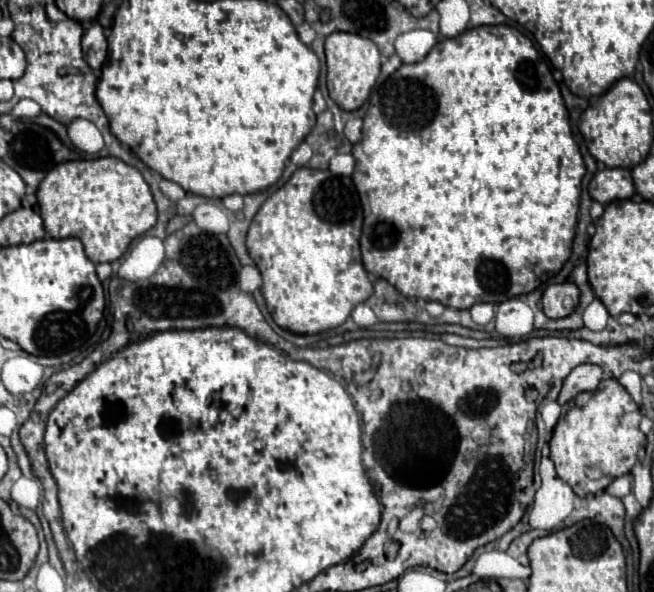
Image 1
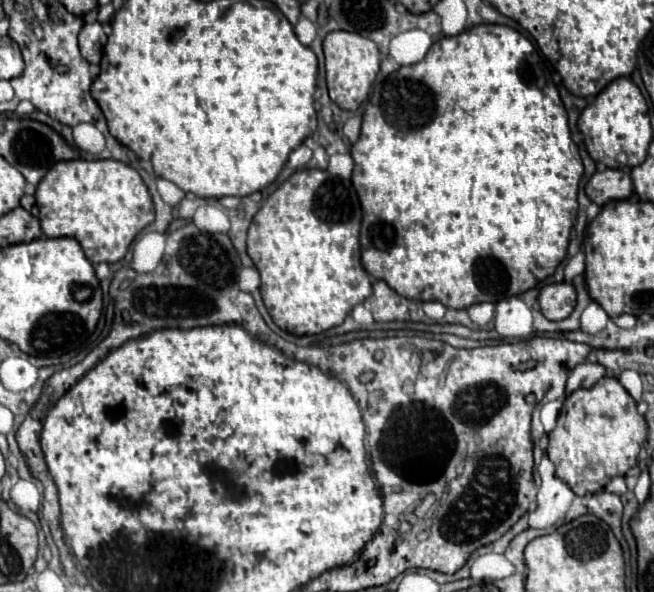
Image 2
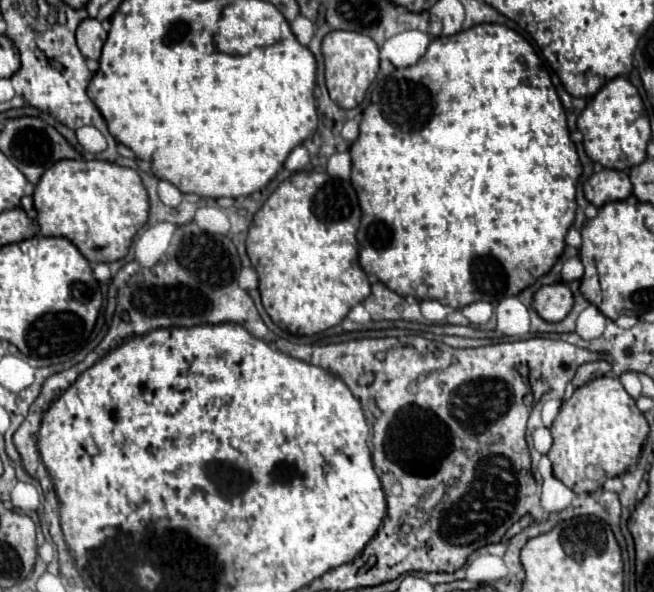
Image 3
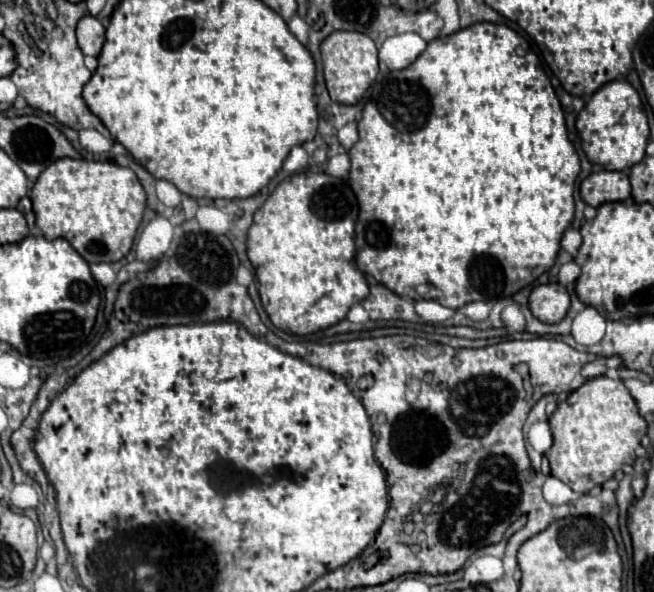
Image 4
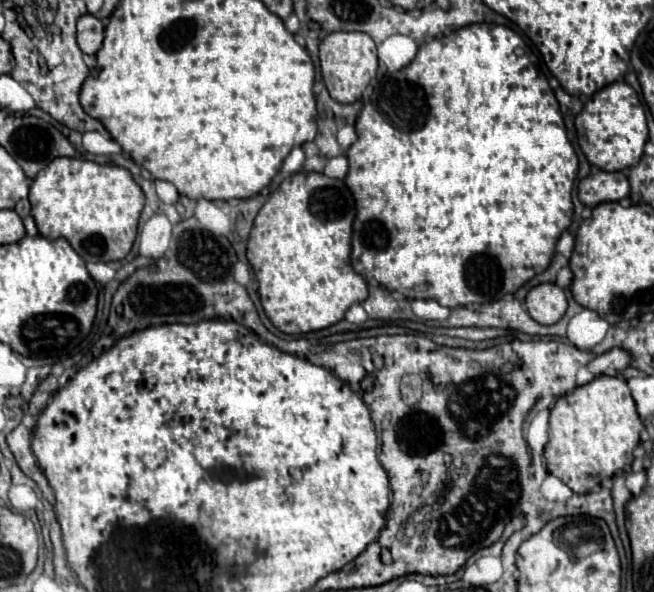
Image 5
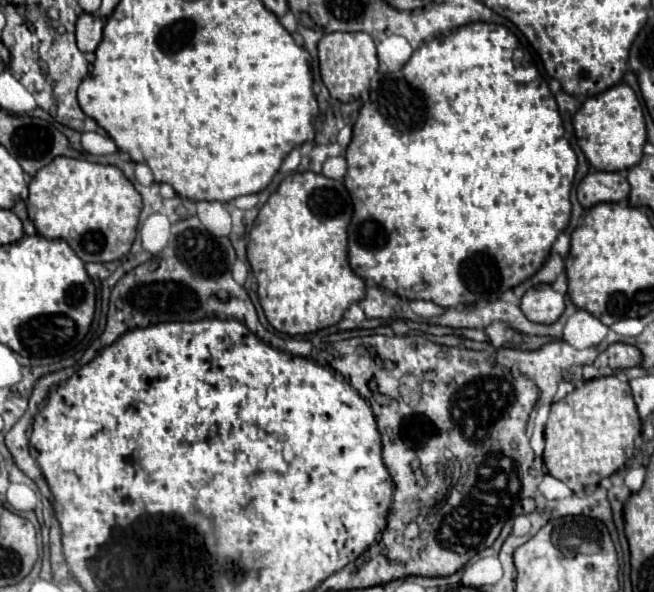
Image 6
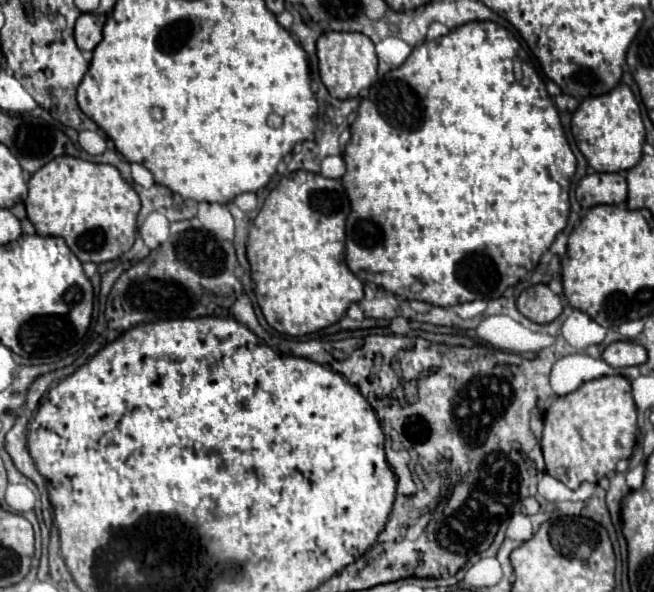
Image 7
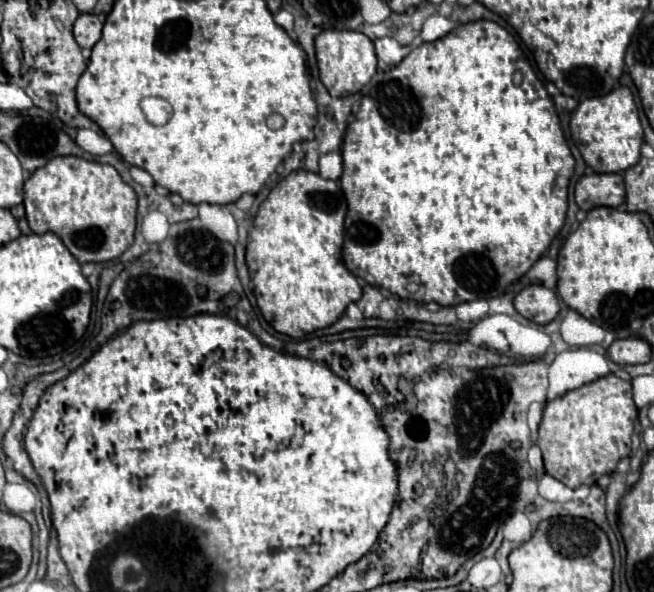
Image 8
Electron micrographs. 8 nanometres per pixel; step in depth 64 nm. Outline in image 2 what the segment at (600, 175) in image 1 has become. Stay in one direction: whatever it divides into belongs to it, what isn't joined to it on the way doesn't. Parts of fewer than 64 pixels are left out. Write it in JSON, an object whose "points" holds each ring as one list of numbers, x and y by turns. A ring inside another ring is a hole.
{"points":[[606,168,602,172,596,172,586,184,586,196,598,206,604,206,612,200,626,200,632,196,632,192,634,186,630,172,622,168]]}

